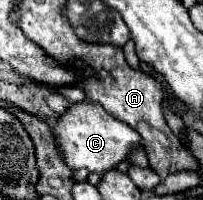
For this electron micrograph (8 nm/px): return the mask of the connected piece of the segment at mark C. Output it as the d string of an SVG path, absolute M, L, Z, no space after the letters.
M92 101L74 103L64 115L60 115L54 135L58 139L58 147L68 167L72 169L84 167L100 175L114 169L118 163L128 161L128 147L142 147L140 137L136 135L136 131L132 131L132 127L114 119L104 111L104 107L100 107L100 103Z

